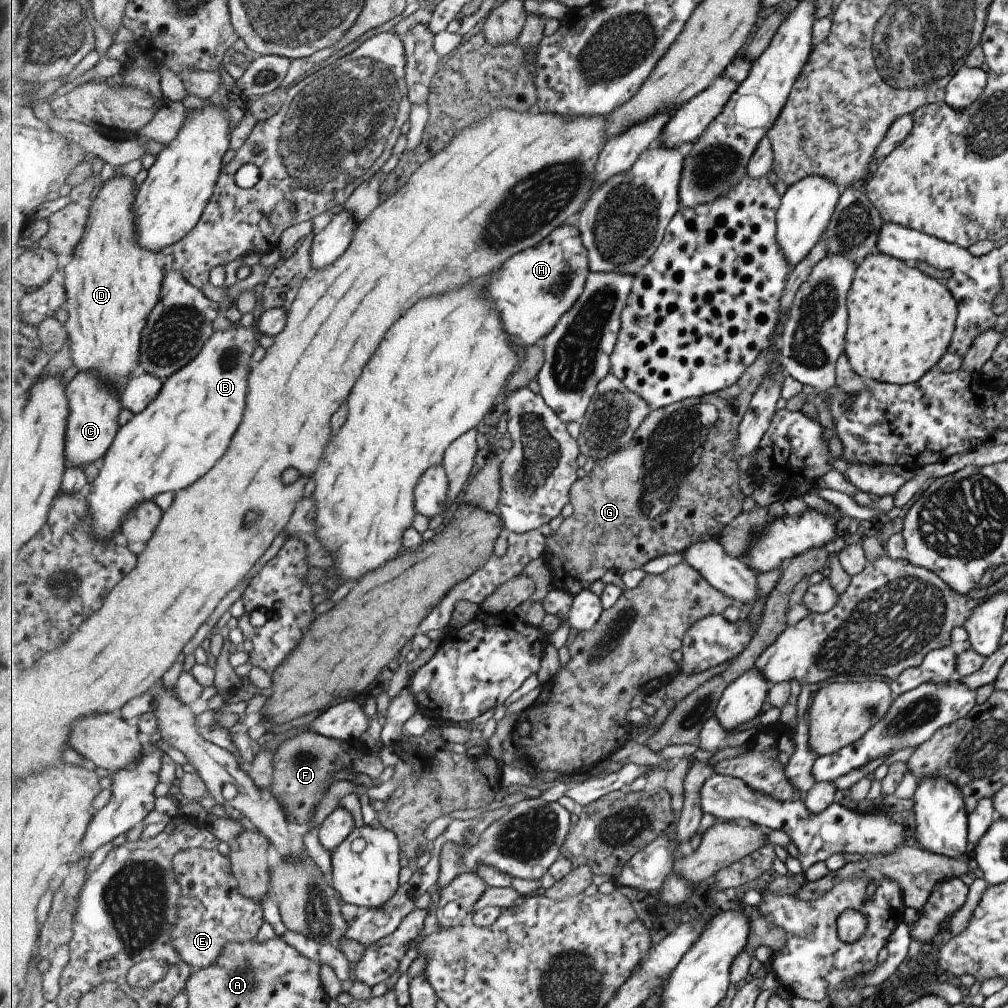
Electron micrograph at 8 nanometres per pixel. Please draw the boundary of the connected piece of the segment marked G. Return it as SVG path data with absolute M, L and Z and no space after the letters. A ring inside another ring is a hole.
M783 322L781 326L777 326L777 334L773 336L773 342L769 342L769 346L759 354L759 358L745 370L745 374L739 378L739 382L736 385L730 386L728 389L723 389L720 393L711 393L701 398L686 398L684 401L663 407L660 409L653 409L653 414L647 416L643 421L643 424L637 429L635 438L626 446L621 447L619 450L610 454L603 460L596 460L593 469L590 473L587 473L584 477L578 478L571 489L571 505L574 508L574 513L564 520L564 523L555 532L552 532L547 538L547 546L544 551L544 555L547 556L547 565L551 568L552 583L556 589L562 589L564 592L573 596L580 594L583 590L590 589L590 587L601 580L609 570L623 574L633 569L643 569L646 566L659 558L659 556L665 555L677 555L685 552L688 548L691 548L693 544L697 542L705 542L707 540L713 540L720 537L723 530L736 518L739 517L743 511L743 504L745 504L745 496L739 488L739 478L741 474L739 471L739 460L741 457L735 453L734 458L732 454L732 446L739 440L740 424L743 417L749 410L752 398L756 393L756 390L764 380L764 377L768 374L770 366L777 363L780 357L779 354L779 341L781 332L783 331ZM639 504L645 504L645 516L643 512L639 510Z

